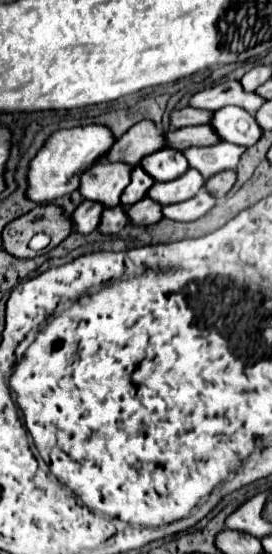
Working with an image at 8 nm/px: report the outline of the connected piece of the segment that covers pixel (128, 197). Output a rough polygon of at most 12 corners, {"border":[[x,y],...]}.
{"border":[[141,166],[131,170],[121,204],[131,206],[145,198],[153,180]]}

